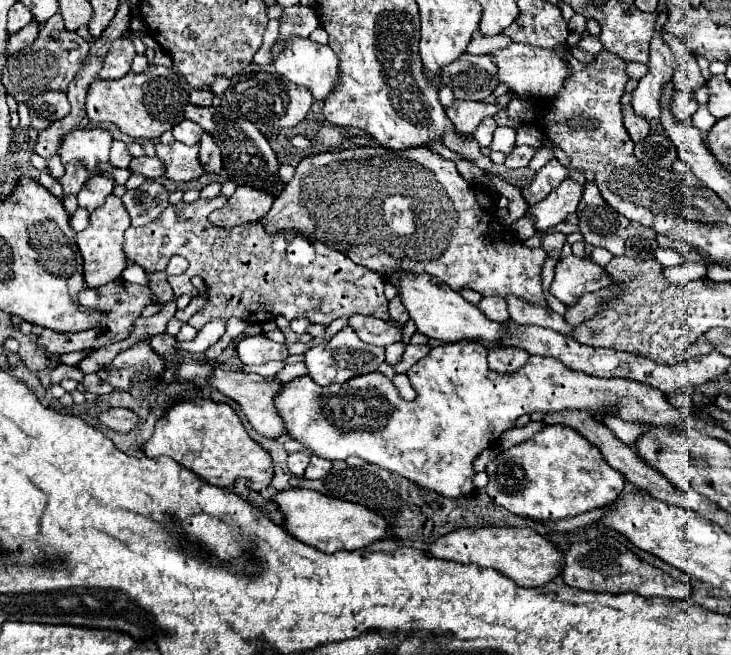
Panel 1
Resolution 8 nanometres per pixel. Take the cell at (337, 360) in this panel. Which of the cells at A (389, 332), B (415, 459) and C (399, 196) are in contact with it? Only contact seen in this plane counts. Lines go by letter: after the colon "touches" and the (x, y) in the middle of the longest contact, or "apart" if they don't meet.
A: touches (362, 339)
B: touches (338, 382)
C: apart

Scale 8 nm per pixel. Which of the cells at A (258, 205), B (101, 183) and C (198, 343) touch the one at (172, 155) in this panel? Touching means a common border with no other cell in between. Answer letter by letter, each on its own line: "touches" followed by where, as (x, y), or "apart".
A: apart
B: apart
C: apart

